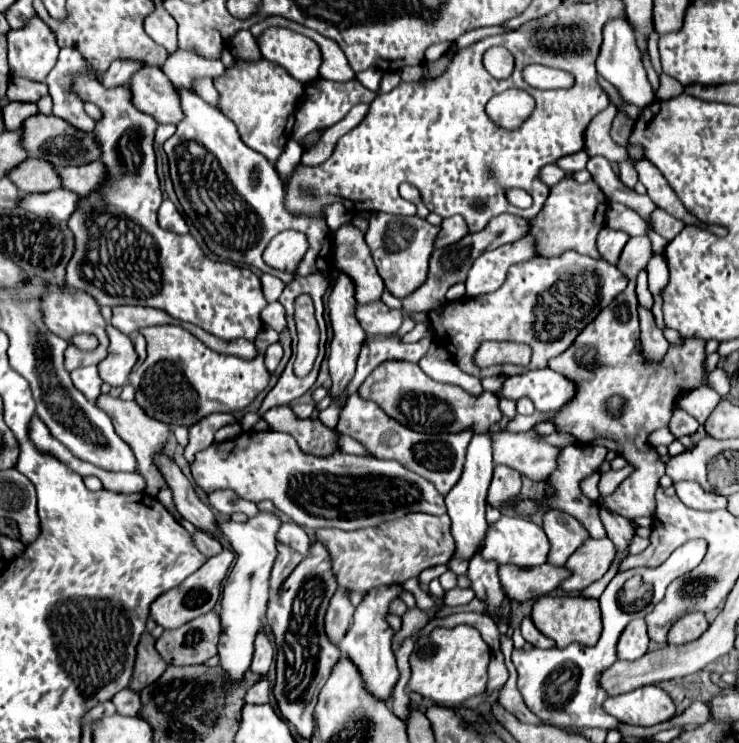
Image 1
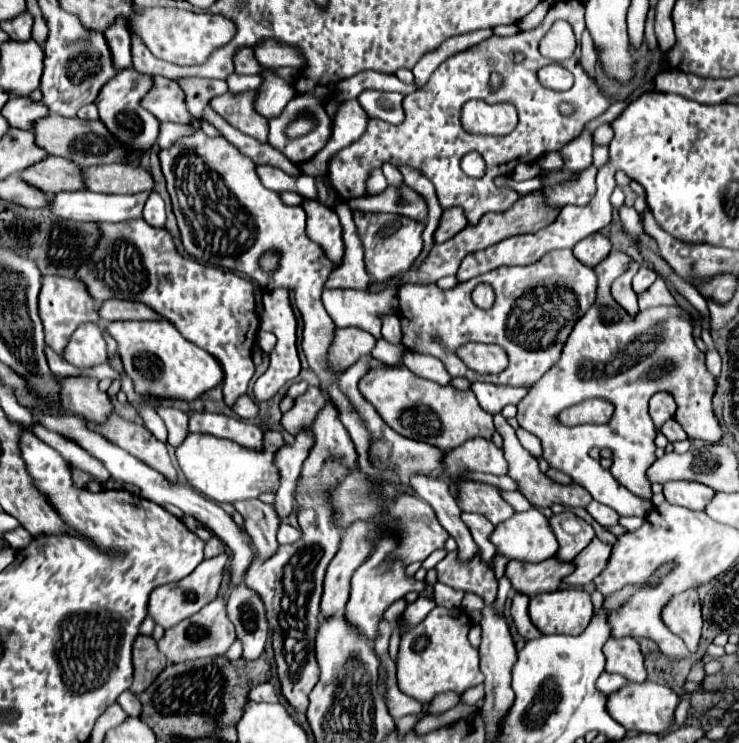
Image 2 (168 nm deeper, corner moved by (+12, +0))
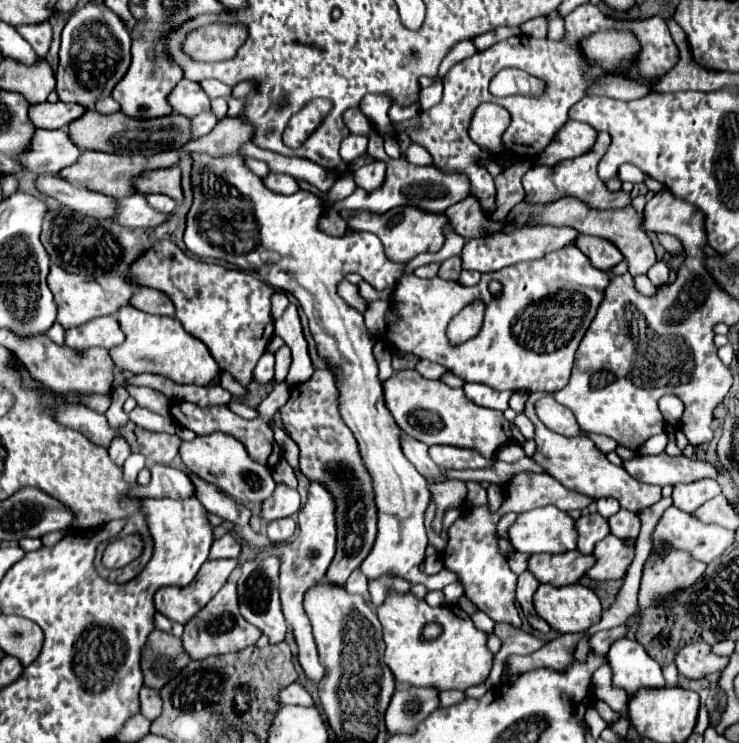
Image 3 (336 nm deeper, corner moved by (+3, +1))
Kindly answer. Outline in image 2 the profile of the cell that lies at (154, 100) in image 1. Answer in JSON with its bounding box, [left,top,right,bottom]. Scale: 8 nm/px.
[140,76,192,124]

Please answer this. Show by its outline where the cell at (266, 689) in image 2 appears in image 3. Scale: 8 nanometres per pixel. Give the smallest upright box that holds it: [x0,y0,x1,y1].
[279,683,313,707]

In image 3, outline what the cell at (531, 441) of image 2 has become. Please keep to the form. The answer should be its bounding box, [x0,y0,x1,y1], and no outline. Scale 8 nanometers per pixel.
[513,413,533,439]

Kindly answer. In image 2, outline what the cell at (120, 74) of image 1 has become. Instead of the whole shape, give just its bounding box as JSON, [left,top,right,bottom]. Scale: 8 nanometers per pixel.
[104,20,132,70]

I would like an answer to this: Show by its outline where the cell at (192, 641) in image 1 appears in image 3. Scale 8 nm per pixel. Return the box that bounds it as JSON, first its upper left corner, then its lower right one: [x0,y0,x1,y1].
[183,581,261,659]

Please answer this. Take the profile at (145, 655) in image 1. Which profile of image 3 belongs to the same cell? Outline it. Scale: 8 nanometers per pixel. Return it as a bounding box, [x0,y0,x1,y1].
[141,629,191,689]

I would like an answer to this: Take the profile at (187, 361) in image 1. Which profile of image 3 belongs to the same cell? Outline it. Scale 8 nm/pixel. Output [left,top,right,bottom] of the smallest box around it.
[109,305,219,385]

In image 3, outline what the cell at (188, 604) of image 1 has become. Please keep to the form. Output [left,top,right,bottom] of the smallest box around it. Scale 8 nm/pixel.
[155,559,237,625]

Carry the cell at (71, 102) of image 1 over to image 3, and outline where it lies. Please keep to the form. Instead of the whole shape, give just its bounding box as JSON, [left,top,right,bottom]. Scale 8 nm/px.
[57,1,131,109]

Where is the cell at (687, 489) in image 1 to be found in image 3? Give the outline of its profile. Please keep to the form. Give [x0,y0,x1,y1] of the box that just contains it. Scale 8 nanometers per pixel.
[673,479,721,511]

